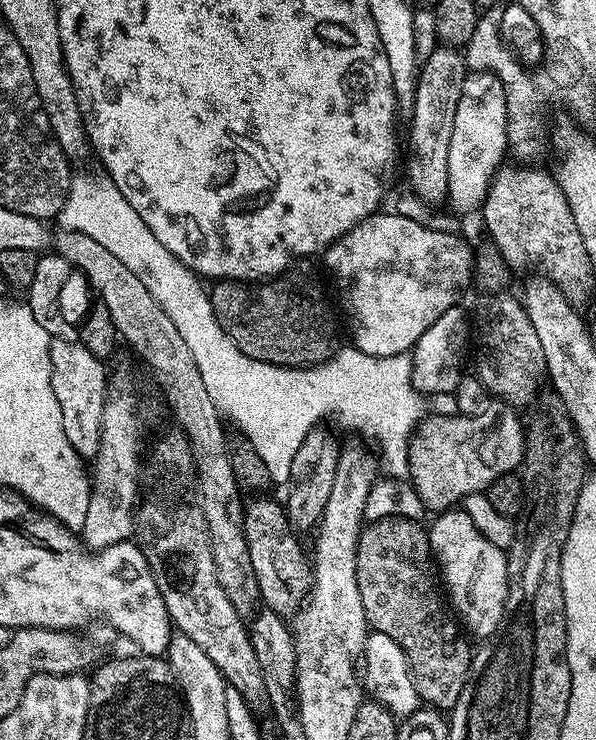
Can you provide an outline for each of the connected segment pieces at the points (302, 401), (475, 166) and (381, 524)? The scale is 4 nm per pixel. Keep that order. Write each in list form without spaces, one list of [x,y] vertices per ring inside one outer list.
[[[100,170],[93,180],[73,179],[68,187],[68,201],[64,204],[64,209],[60,211],[58,217],[59,227],[66,232],[81,232],[94,242],[99,242],[122,262],[122,266],[127,266],[130,271],[138,277],[138,282],[154,294],[154,302],[166,310],[166,318],[174,322],[178,329],[178,334],[190,346],[190,354],[194,354],[194,362],[198,365],[198,374],[202,374],[202,383],[206,385],[206,391],[210,393],[210,402],[214,402],[216,409],[220,411],[221,417],[229,425],[237,428],[239,435],[258,450],[258,455],[262,457],[262,462],[266,462],[266,470],[270,470],[270,478],[277,485],[289,483],[292,475],[292,463],[294,454],[298,454],[298,446],[306,438],[306,434],[317,427],[316,422],[328,416],[331,412],[337,412],[340,420],[348,428],[358,428],[362,432],[370,432],[376,436],[384,452],[388,455],[388,464],[392,468],[401,467],[402,462],[408,459],[408,441],[416,427],[425,415],[422,396],[416,391],[412,384],[412,357],[405,354],[402,356],[375,356],[359,352],[354,346],[341,347],[335,357],[321,364],[311,366],[301,366],[298,368],[286,368],[283,364],[271,364],[270,362],[258,362],[242,350],[222,330],[218,318],[212,309],[212,297],[205,281],[197,276],[158,238],[154,238],[154,233],[142,218],[138,218],[138,210],[126,202],[122,190],[108,176],[107,172]]]
[[[469,71],[462,82],[462,98],[454,114],[454,134],[450,137],[447,203],[460,212],[481,207],[488,196],[492,177],[505,163],[508,147],[508,115],[504,87],[493,72]]]
[[[387,516],[361,527],[356,546],[358,594],[362,594],[369,629],[387,634],[402,646],[421,701],[437,710],[451,710],[466,686],[474,652],[460,637],[462,628],[453,613],[444,609],[430,532],[422,525],[420,520]]]

